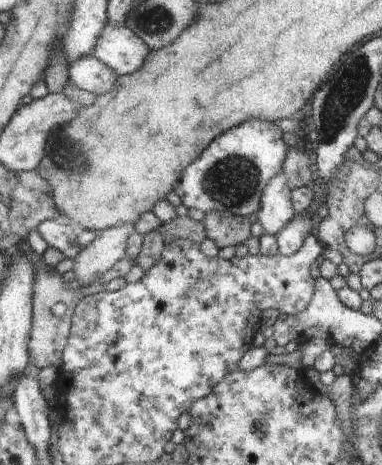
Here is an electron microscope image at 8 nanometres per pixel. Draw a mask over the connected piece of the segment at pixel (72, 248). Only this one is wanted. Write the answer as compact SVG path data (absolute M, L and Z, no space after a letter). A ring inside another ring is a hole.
M59 220L44 221L38 230L48 244L62 251L67 258L77 259L83 247L77 242L77 235L69 222Z

